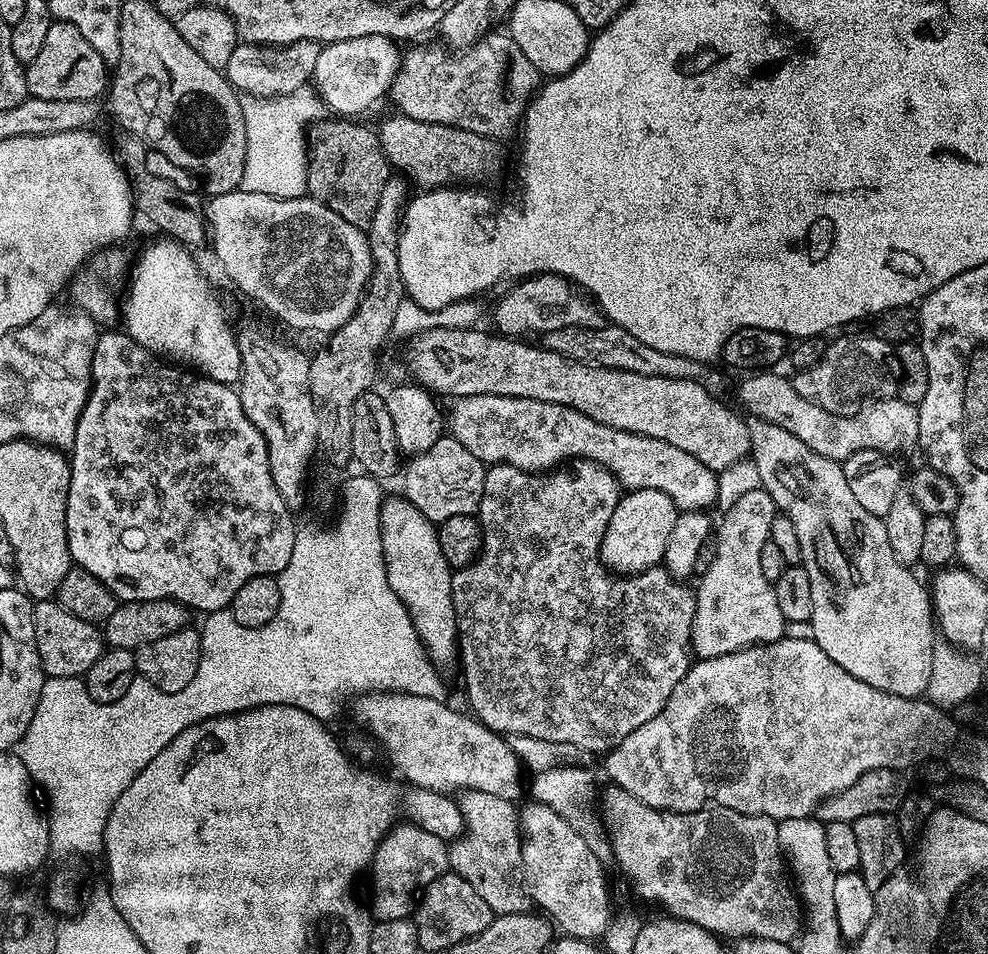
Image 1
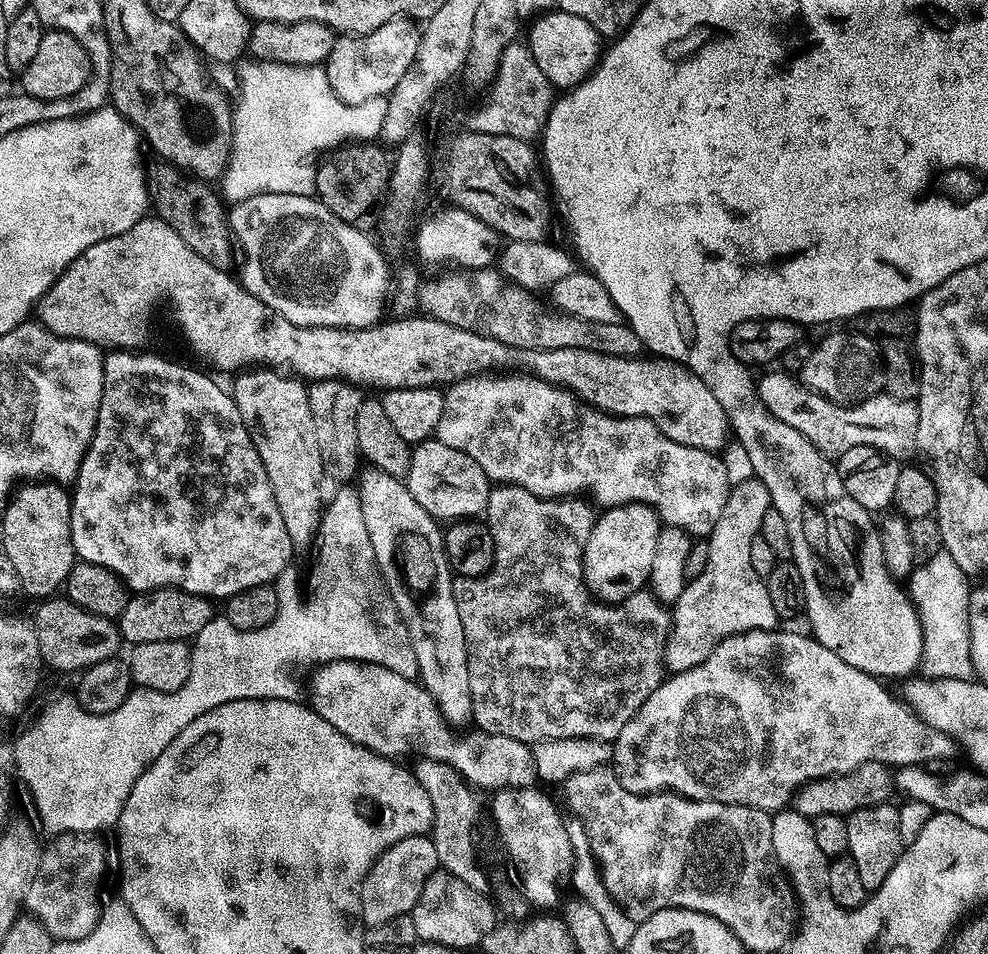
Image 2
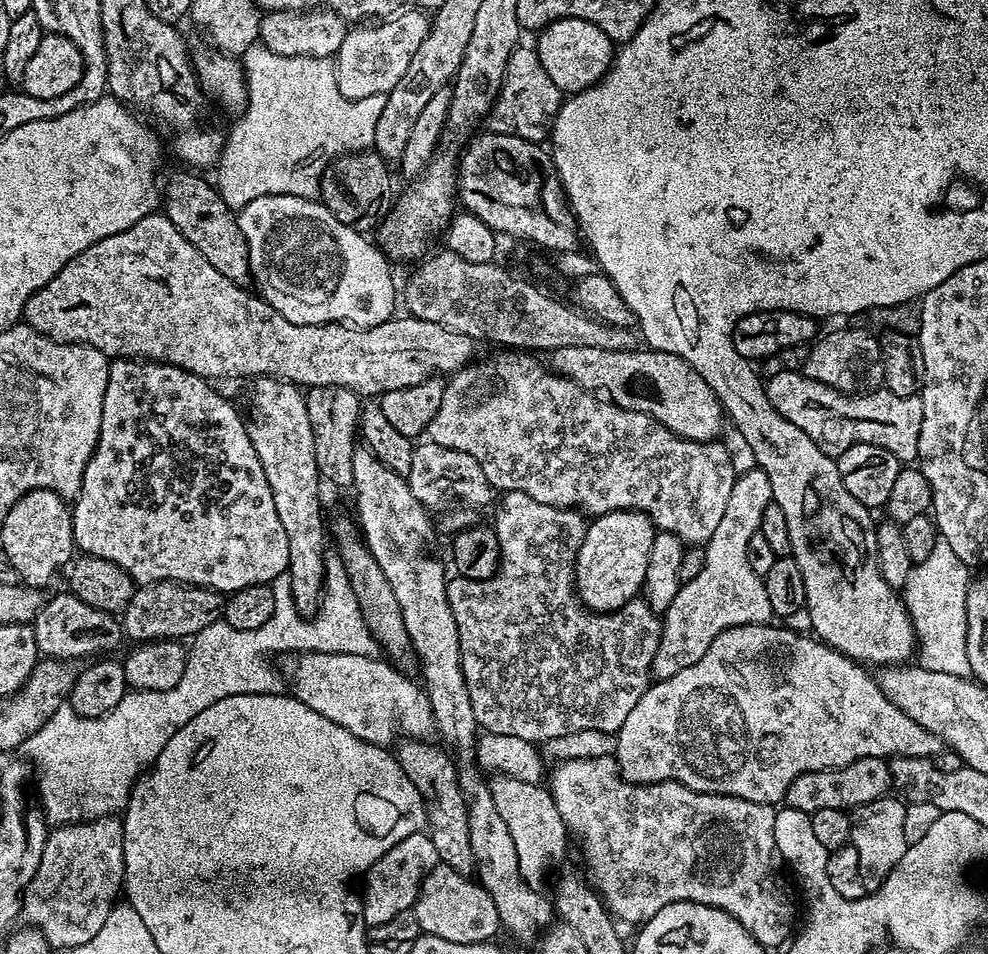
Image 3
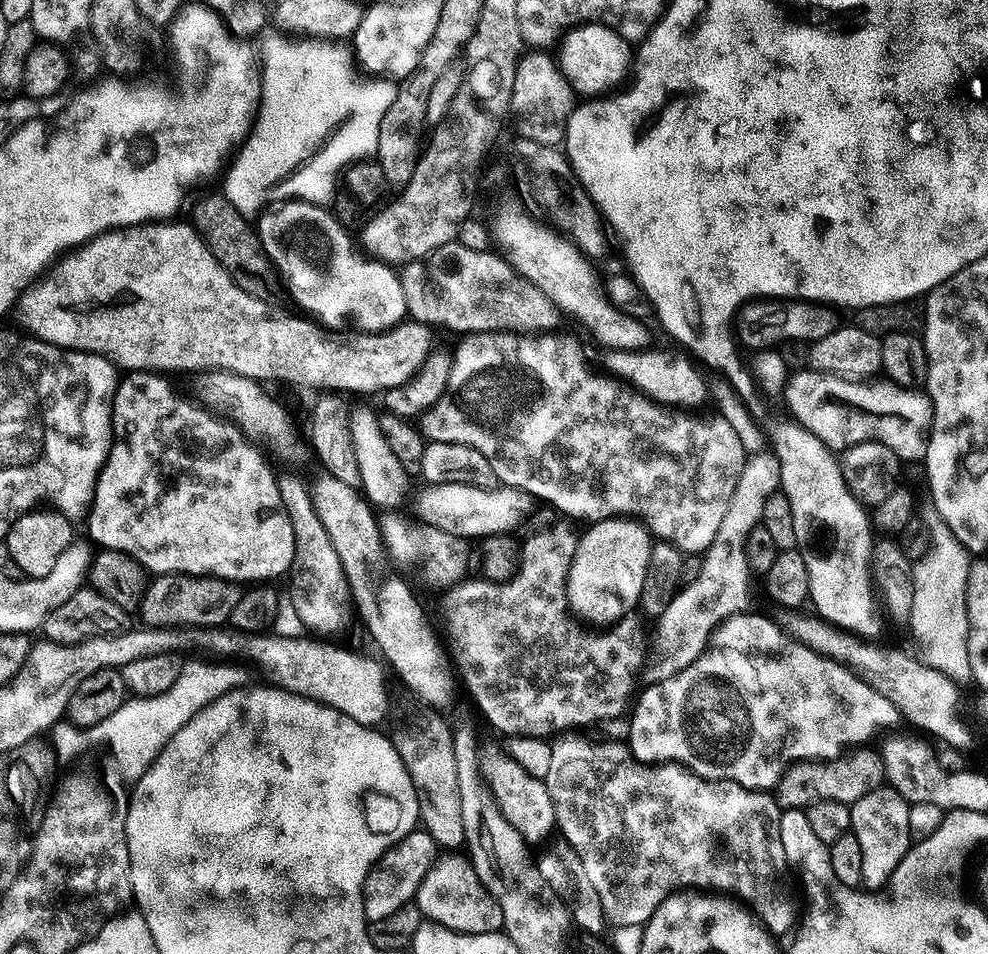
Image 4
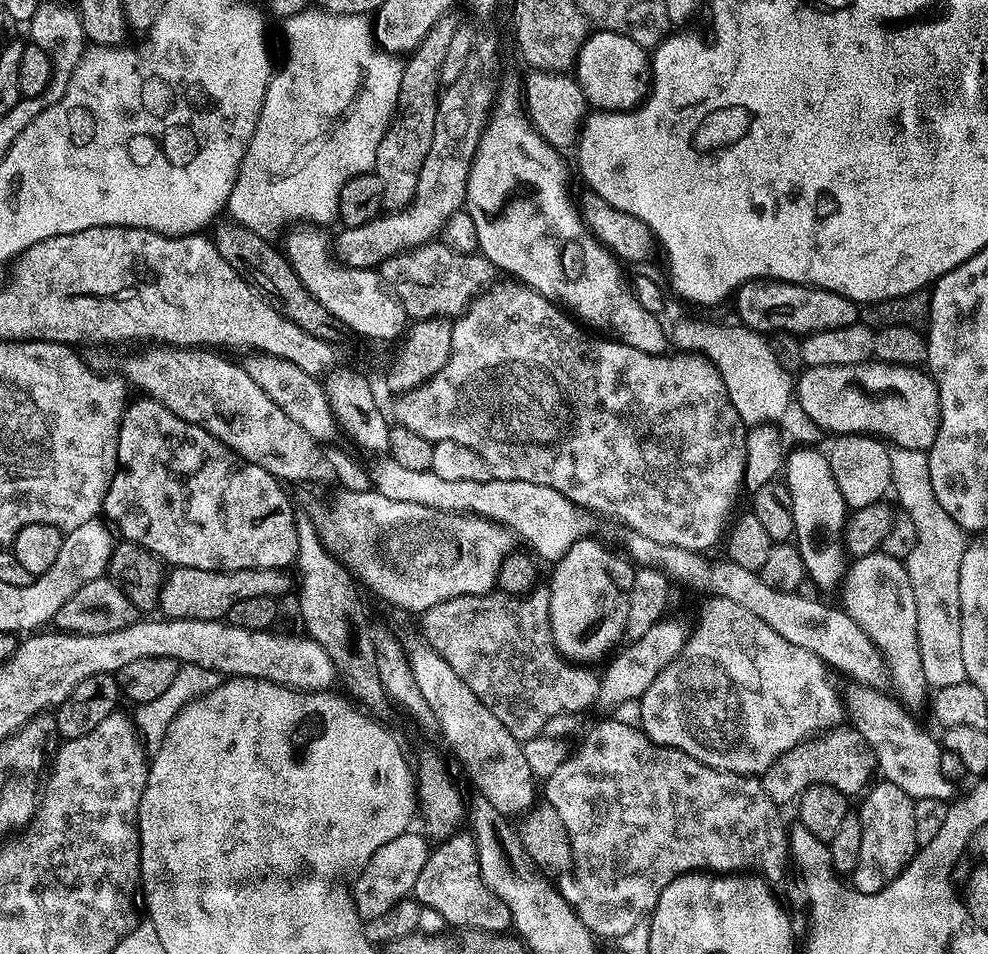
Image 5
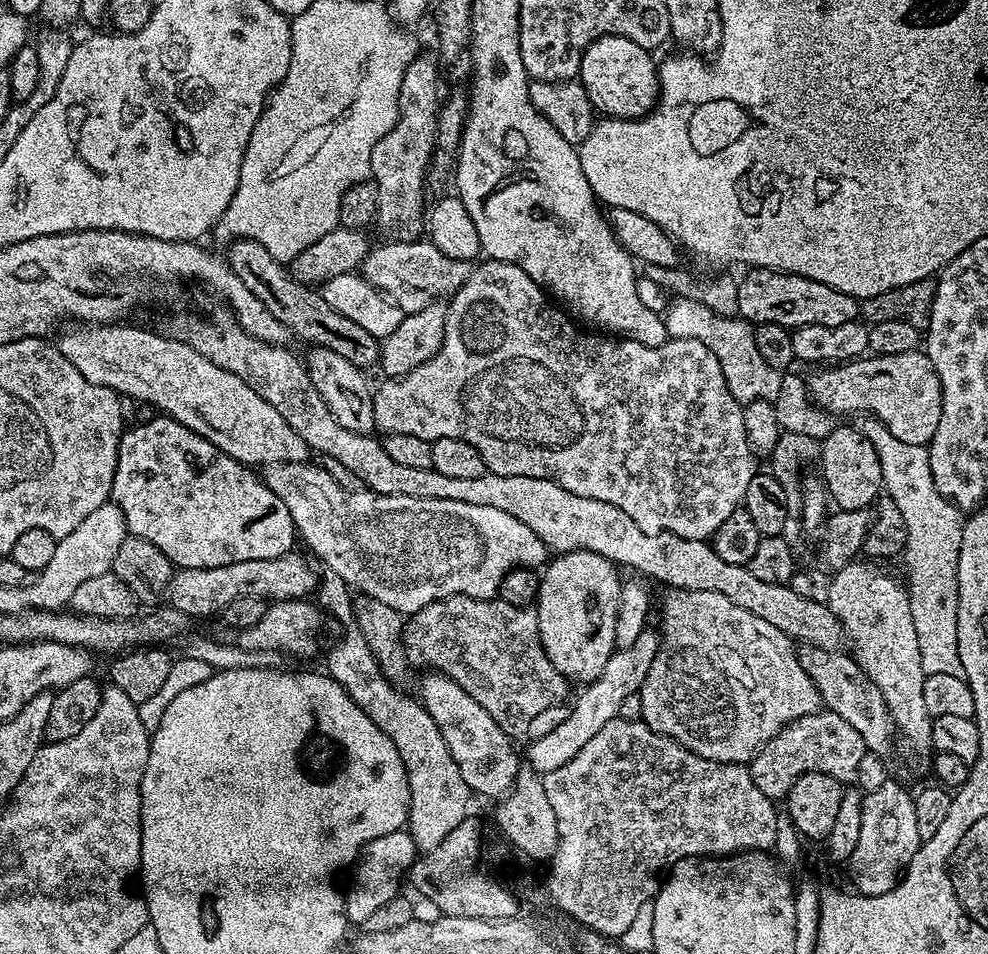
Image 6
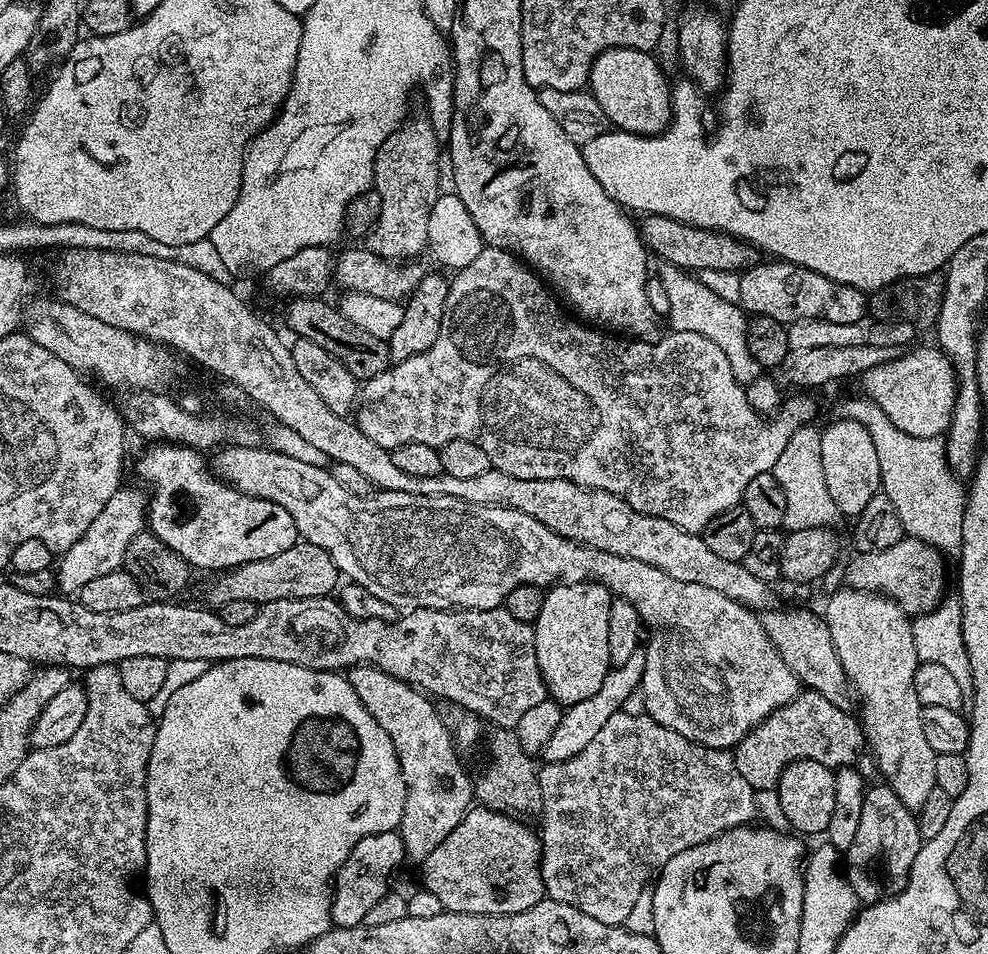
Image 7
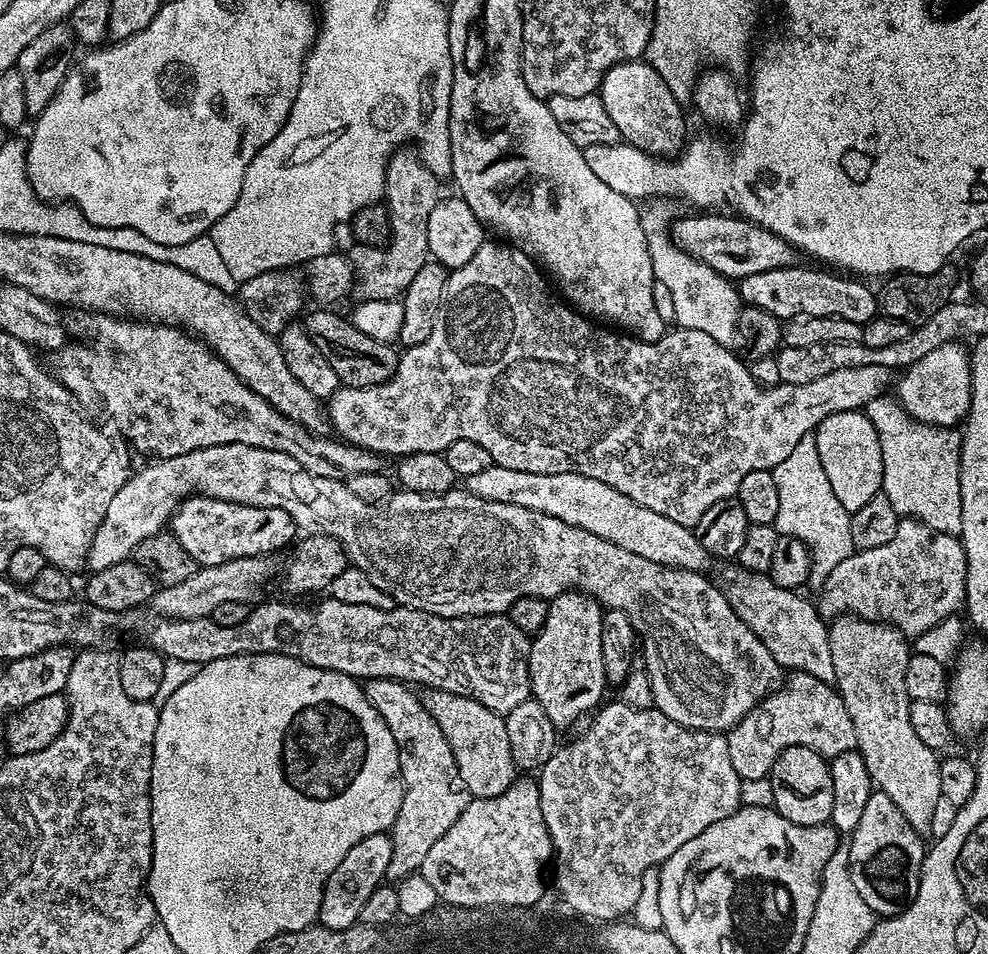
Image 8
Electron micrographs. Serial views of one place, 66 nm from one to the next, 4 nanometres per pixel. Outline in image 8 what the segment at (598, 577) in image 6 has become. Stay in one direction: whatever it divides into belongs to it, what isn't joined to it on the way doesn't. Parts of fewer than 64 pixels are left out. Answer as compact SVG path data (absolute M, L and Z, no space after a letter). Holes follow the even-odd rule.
M563 592L548 601L546 622L542 630L531 637L532 649L528 659L531 699L537 700L542 710L546 710L557 730L570 727L579 716L588 711L591 713L605 699L606 681L602 666L604 613L605 609L593 596L584 592Z

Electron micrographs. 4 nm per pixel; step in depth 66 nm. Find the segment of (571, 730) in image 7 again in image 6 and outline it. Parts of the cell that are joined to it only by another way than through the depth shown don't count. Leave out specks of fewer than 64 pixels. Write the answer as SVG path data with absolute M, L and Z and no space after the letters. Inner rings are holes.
M652 630L638 634L638 638L634 638L631 646L617 648L606 662L600 677L585 687L588 689L584 692L584 700L578 701L574 706L571 705L562 726L550 730L550 734L545 734L542 738L529 743L526 760L530 767L535 772L543 774L566 766L566 762L570 762L570 758L574 758L574 754L578 754L578 750L582 750L582 746L586 746L586 742L590 742L590 738L594 738L594 734L598 734L598 730L602 730L606 722L619 717L622 702L630 694L639 693L640 687L646 682L654 662L660 655L660 640Z

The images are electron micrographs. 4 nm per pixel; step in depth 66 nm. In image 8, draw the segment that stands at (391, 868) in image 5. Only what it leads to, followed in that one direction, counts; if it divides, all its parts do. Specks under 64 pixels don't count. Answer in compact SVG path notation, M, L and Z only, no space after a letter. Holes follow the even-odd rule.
M388 832L370 834L370 838L362 838L362 842L358 842L358 846L353 846L350 854L346 854L346 858L342 858L338 866L334 866L334 874L330 874L322 894L318 920L323 927L330 930L346 930L359 921L366 898L374 894L374 890L380 887L388 875L391 853L392 838Z

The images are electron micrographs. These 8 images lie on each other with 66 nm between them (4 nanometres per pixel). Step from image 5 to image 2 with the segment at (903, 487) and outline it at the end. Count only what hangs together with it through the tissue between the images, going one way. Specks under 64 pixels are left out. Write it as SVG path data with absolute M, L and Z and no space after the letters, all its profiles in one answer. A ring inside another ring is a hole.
M940 551L925 564L913 567L912 575L907 577L906 591L912 597L912 604L922 626L922 658L919 671L930 680L971 680L972 655L970 654L970 626L968 625L968 600L970 597L970 580L964 571L950 558L946 551Z

